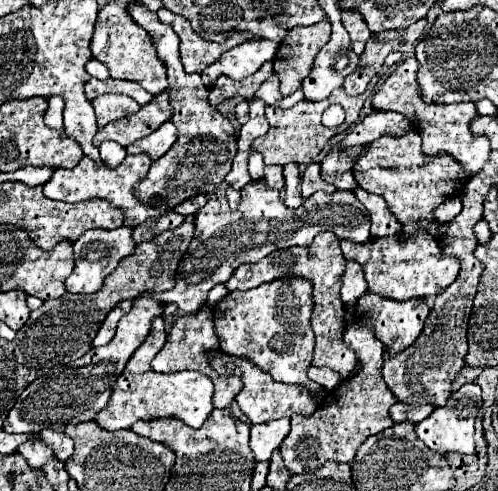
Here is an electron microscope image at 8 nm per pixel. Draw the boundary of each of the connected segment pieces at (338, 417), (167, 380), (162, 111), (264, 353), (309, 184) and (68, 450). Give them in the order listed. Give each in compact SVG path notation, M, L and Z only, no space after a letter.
M356 322L346 328L344 340L356 352L356 358L360 360L362 370L356 376L346 378L344 384L334 388L332 392L328 392L312 416L308 418L292 416L292 430L280 446L286 468L292 474L316 470L326 460L352 462L356 456L356 450L368 436L394 426L388 414L388 408L396 404L396 396L392 396L380 372L382 352L386 350L386 346L380 340L376 340L372 328L360 326Z
M154 318L150 334L142 346L132 354L124 372L118 376L116 386L112 388L110 400L104 410L96 414L96 422L104 430L122 430L130 428L138 420L156 420L156 418L178 418L190 428L198 430L212 408L212 380L200 372L178 372L178 374L158 374L152 370L150 362L160 352L166 342L164 320Z
M166 92L158 94L152 104L146 104L140 108L140 112L120 118L112 124L106 124L100 128L94 136L94 146L100 146L104 140L114 140L120 146L130 146L132 142L152 134L156 128L160 128L164 122L172 118L174 110L170 106L170 98Z
M286 276L264 282L246 292L230 292L214 308L214 328L222 352L246 358L262 372L268 372L276 382L298 384L306 388L316 400L324 396L324 388L308 378L314 350L314 332L310 328L310 314L314 308L310 280Z
M312 162L306 166L304 174L301 179L301 196L306 199L310 197L314 192L318 190L334 190L332 184L326 184L322 178L320 178L320 164Z
M52 430L52 450L54 450L54 454L58 456L60 462L66 462L74 452L74 442L64 432Z

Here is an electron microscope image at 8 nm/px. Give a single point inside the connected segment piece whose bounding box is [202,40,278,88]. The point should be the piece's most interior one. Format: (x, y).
(240, 62)

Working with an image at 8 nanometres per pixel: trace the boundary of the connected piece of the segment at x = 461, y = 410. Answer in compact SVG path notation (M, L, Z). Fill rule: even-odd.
M464 384L458 392L454 392L446 406L436 408L426 420L416 424L416 436L438 454L448 452L460 452L460 454L472 454L474 452L474 420L478 416L478 410L482 408L482 390L478 384Z

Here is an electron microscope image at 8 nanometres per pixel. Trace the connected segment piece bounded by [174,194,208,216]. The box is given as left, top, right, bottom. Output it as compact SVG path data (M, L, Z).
M200 194L200 196L194 196L192 200L186 200L184 204L180 204L180 208L174 208L174 210L182 216L190 216L190 214L196 214L206 204L206 200L208 198L204 194Z

